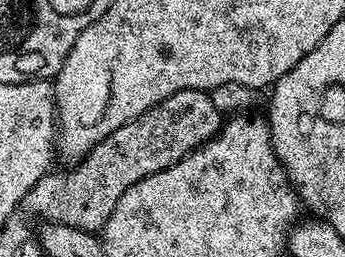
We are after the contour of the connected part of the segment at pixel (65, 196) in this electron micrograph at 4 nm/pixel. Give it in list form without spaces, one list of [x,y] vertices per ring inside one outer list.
[[[181,89],[133,121],[121,125],[121,129],[113,129],[113,133],[93,145],[89,154],[72,166],[75,167],[72,171],[48,171],[33,185],[22,206],[48,223],[60,223],[76,232],[102,232],[109,221],[109,213],[117,209],[117,201],[121,201],[125,189],[137,185],[146,175],[157,173],[155,167],[162,171],[169,169],[169,165],[202,147],[215,137],[224,122],[224,112],[213,105],[208,92]]]

